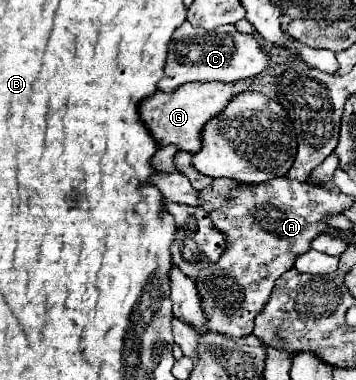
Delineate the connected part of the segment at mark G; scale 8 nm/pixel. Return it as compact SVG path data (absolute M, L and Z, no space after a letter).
M245 80L239 84L223 84L223 82L211 82L211 84L183 84L183 88L175 90L171 96L165 92L155 92L147 96L143 102L139 102L139 118L147 126L151 138L157 146L177 146L183 152L199 152L199 128L203 128L203 122L211 120L215 112L221 112L223 106L227 106L227 100L231 96L251 90L253 80Z

